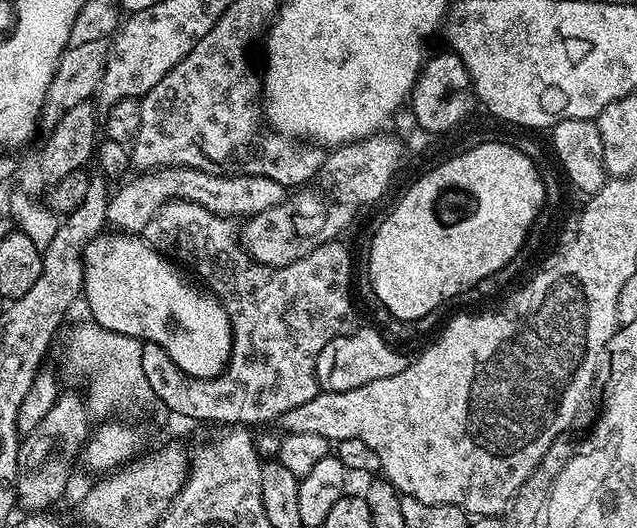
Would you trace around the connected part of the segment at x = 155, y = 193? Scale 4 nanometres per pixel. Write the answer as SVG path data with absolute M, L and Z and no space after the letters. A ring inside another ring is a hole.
M156 168L139 174L136 180L128 179L107 201L107 222L112 229L120 233L139 234L143 227L157 214L162 204L171 200L188 200L200 204L219 216L246 218L256 216L261 210L269 210L273 206L284 203L285 190L281 182L273 182L273 178L258 174L242 174L243 176L219 176L215 172L202 172L199 169Z

